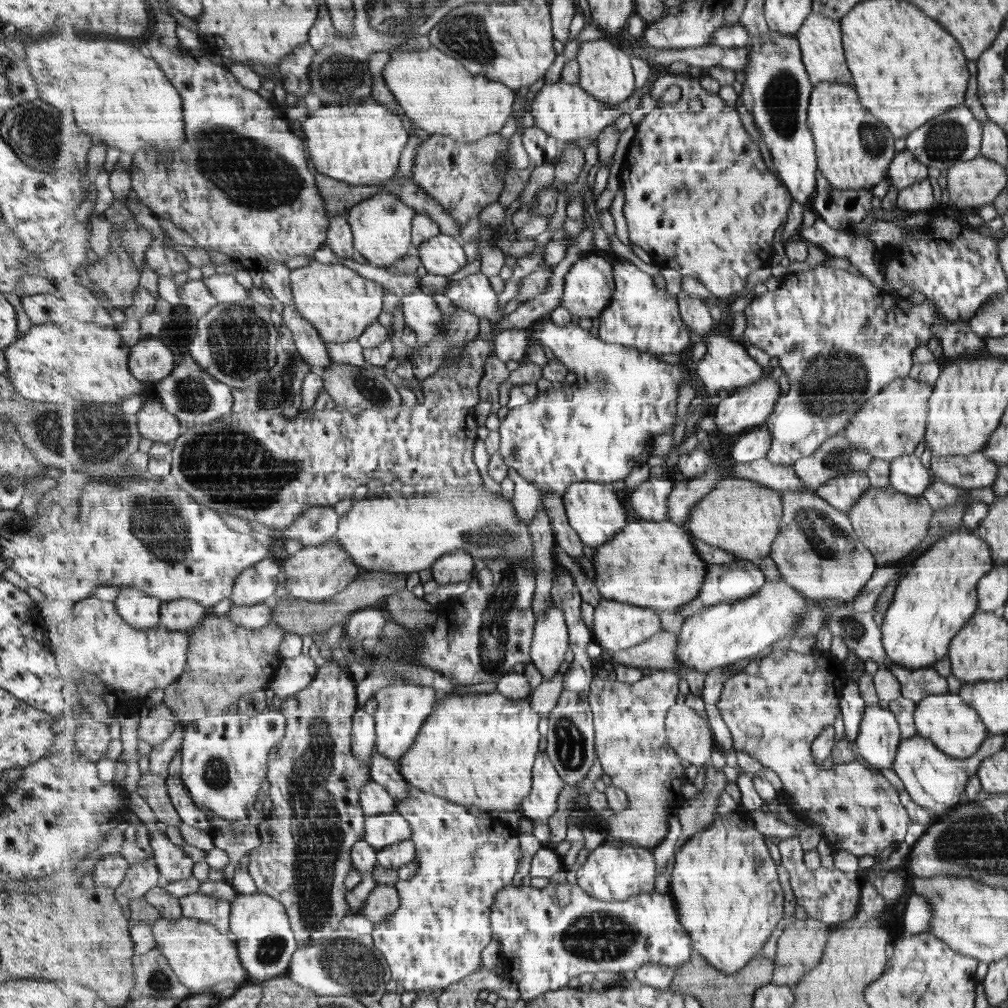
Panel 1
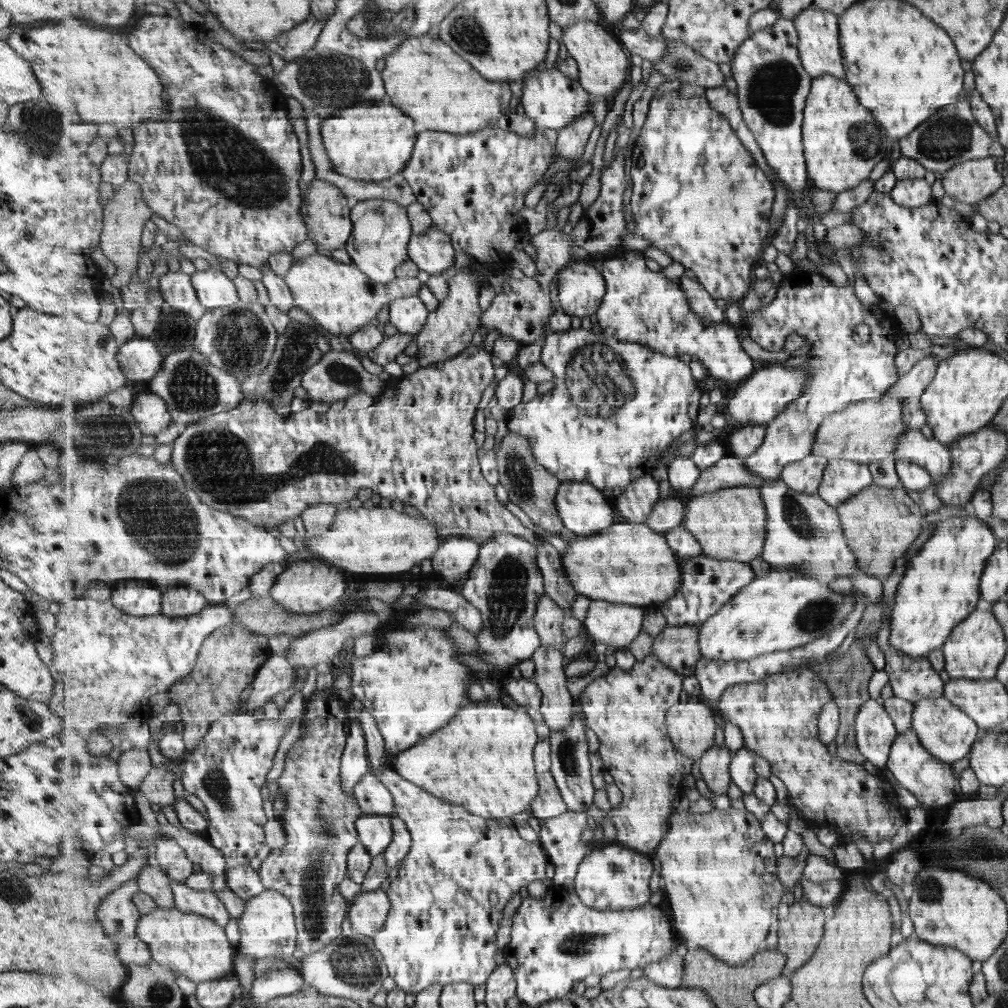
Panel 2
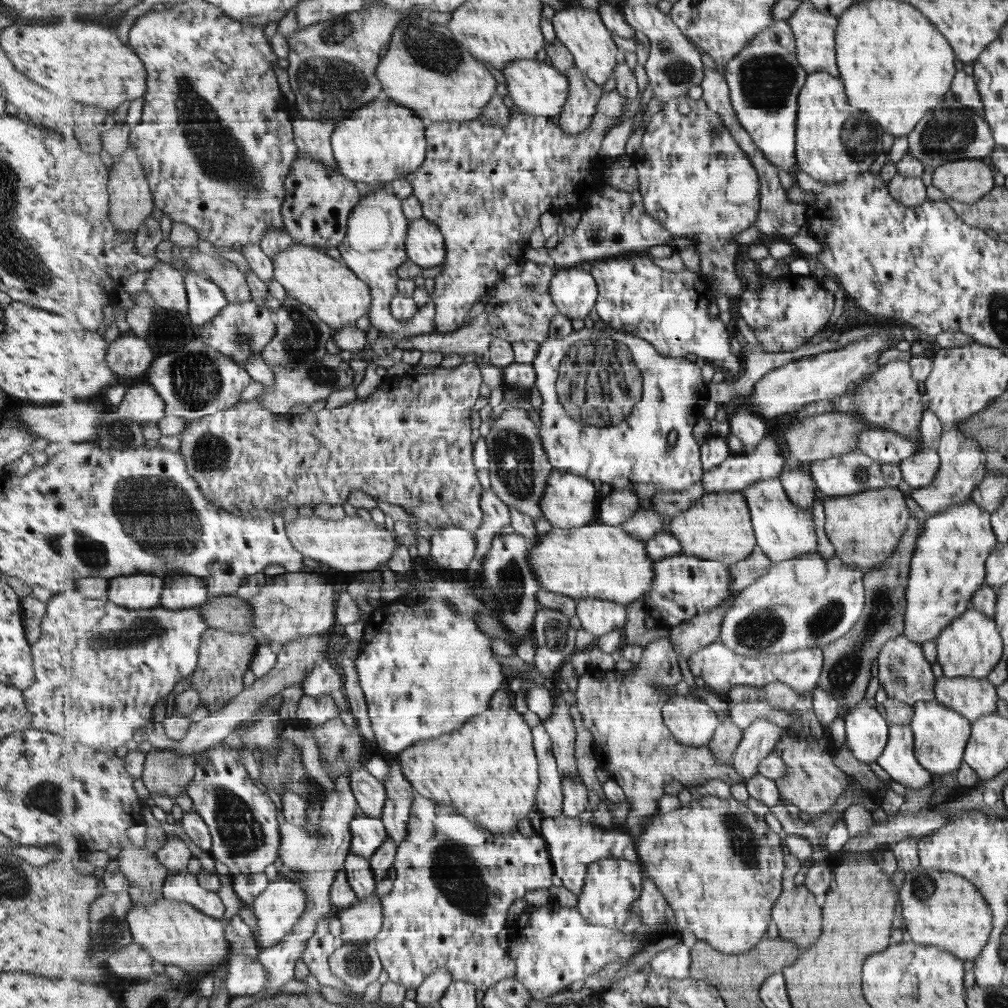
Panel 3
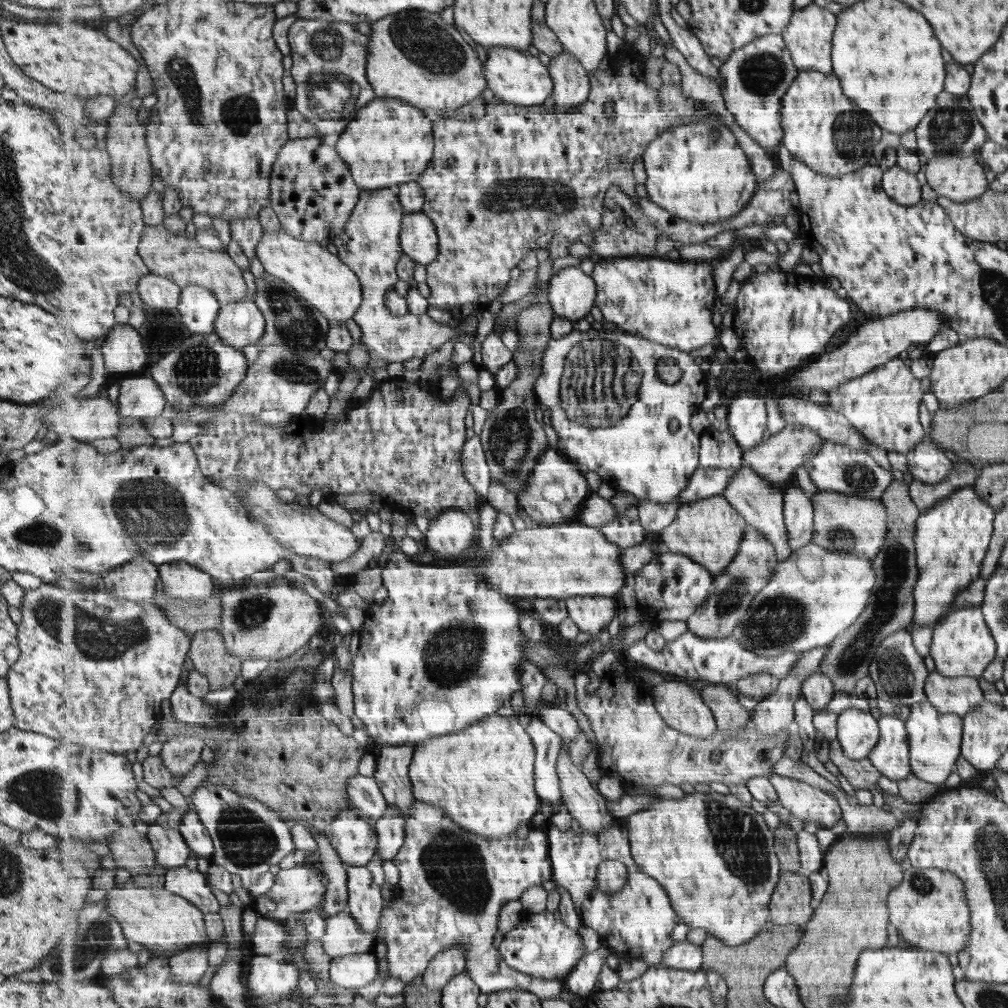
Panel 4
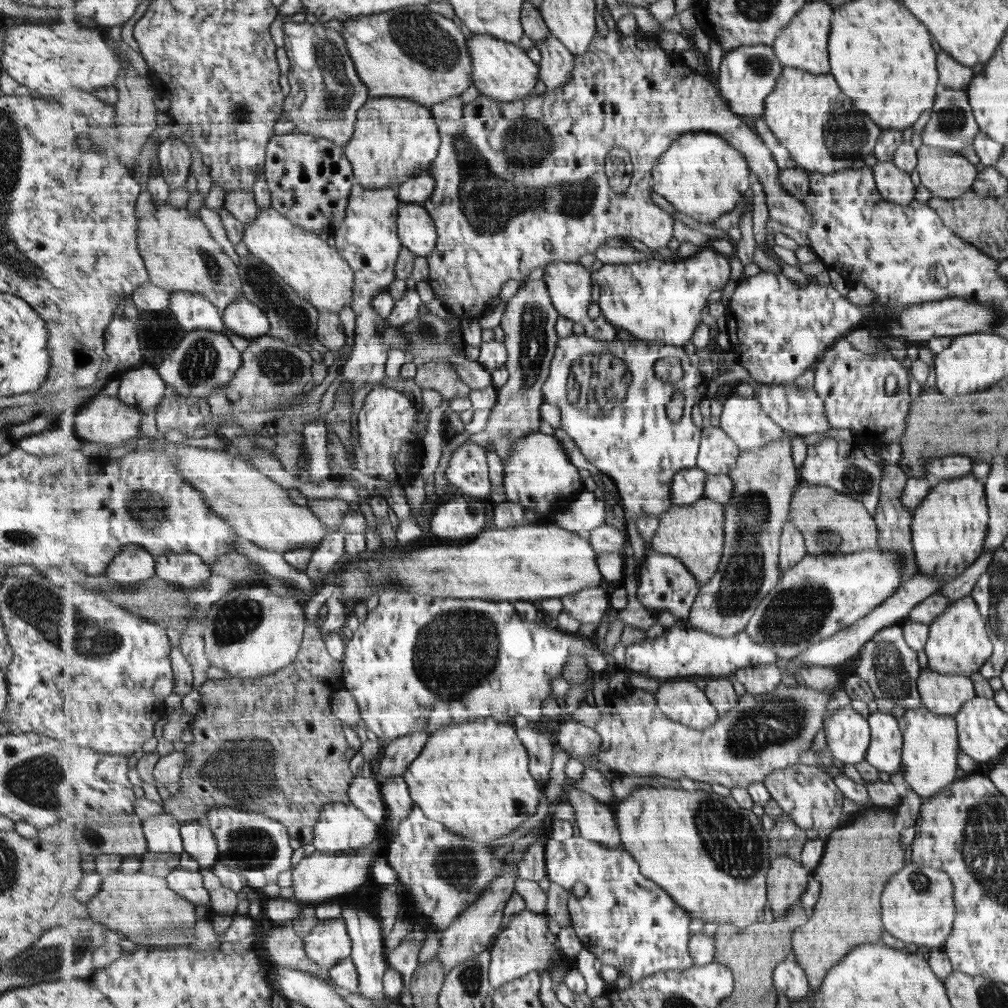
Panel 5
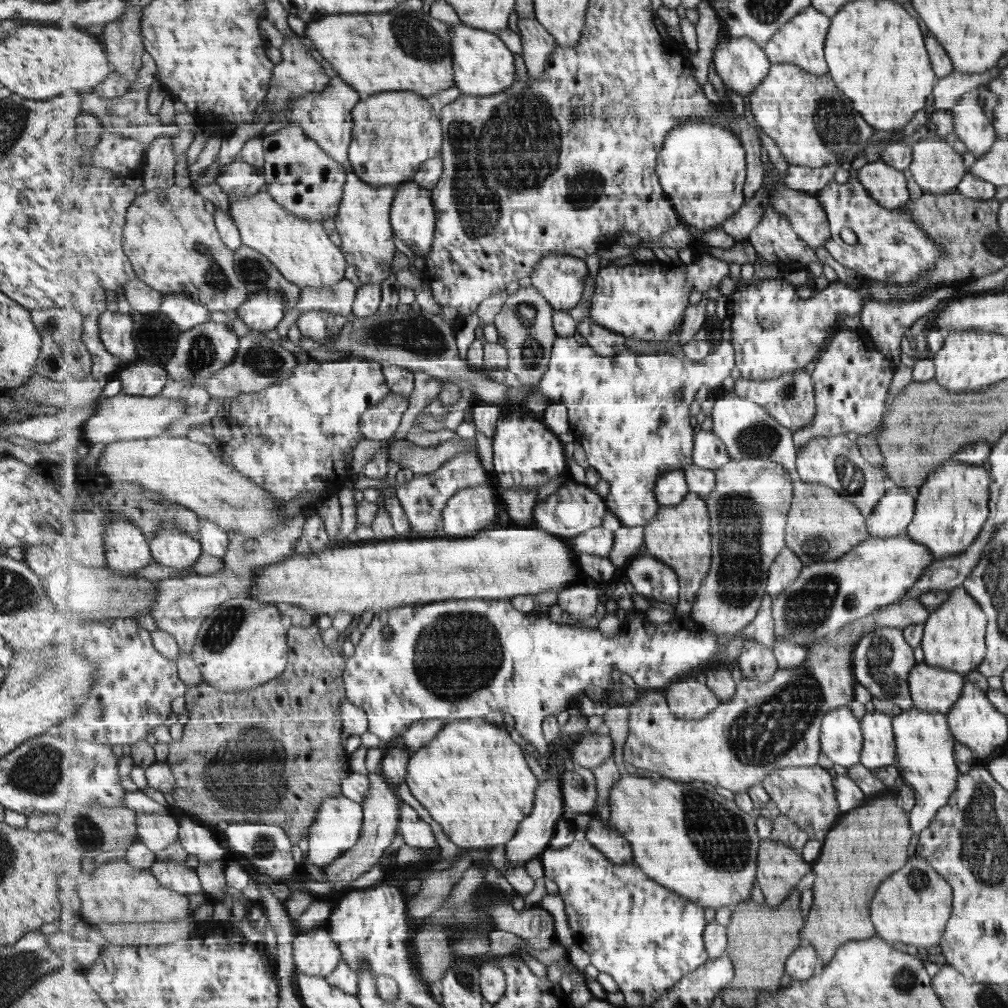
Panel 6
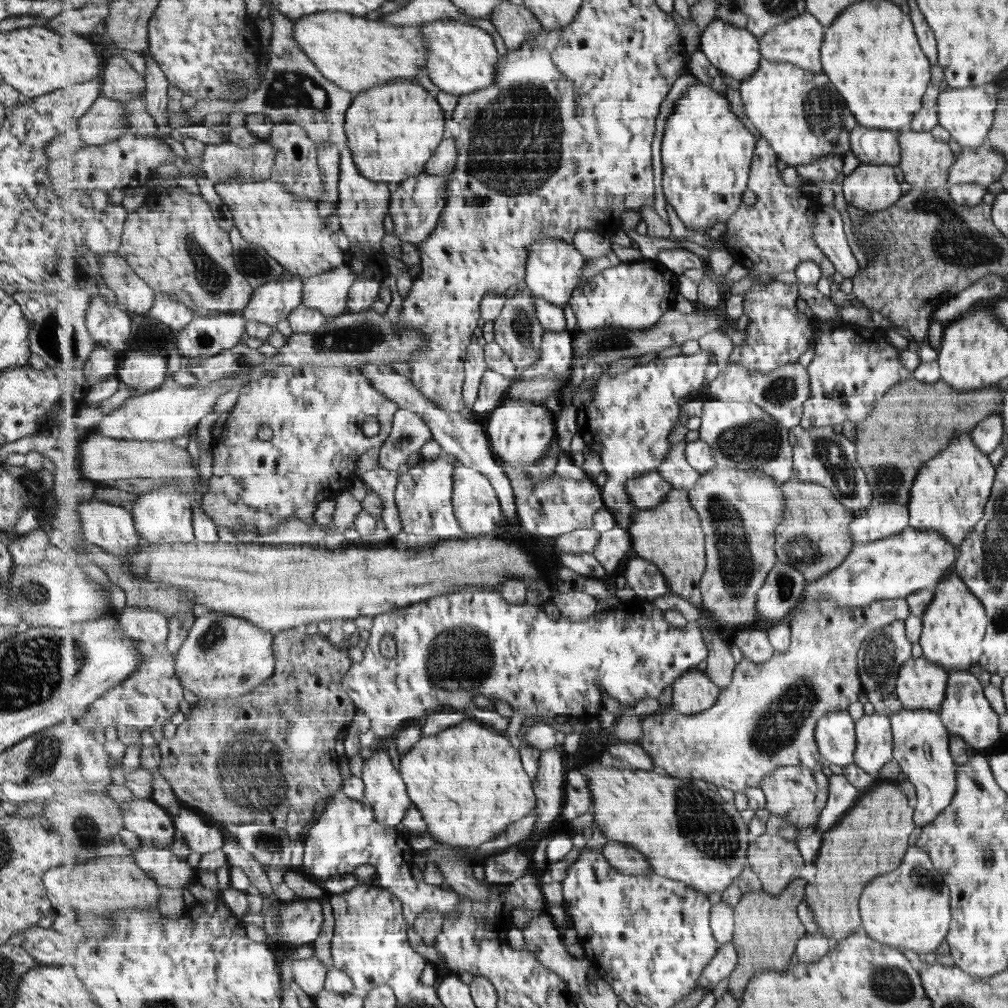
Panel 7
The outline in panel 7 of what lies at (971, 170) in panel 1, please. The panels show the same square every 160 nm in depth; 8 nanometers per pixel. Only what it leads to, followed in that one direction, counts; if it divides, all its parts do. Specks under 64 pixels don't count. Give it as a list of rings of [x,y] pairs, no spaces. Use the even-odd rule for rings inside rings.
[[[907,128],[902,130],[898,137],[902,150],[898,166],[904,174],[907,184],[915,189],[946,188],[947,173],[949,173],[950,166],[954,164],[949,146],[943,144],[943,141],[937,142],[929,131],[919,133]]]

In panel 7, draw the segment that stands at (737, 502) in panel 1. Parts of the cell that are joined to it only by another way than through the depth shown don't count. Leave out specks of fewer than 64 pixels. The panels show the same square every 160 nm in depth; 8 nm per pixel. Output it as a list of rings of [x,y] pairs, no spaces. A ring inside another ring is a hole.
[[[673,489],[659,506],[641,509],[635,514],[628,531],[633,538],[636,556],[654,562],[664,574],[672,593],[702,609],[700,584],[706,572],[706,532],[699,513],[691,504],[690,491]]]

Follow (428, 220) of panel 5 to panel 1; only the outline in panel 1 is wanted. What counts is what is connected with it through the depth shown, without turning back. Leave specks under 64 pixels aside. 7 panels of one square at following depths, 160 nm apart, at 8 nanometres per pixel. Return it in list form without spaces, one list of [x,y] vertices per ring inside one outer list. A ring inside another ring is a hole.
[[[443,232],[414,251],[426,271],[436,276],[449,277],[467,266],[467,254],[461,242]]]

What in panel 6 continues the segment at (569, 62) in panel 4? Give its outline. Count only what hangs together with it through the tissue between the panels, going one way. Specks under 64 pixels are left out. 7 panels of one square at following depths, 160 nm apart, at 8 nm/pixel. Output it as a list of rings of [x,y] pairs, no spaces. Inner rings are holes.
[[[536,18],[518,19],[523,56],[533,79],[540,79],[550,54],[559,46],[555,37]]]

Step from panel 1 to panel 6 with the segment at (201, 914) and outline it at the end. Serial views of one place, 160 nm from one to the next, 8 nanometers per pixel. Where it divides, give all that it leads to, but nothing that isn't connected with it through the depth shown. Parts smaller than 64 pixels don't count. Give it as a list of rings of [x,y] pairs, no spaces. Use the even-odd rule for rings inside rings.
[[[155,862],[151,868],[152,873],[163,886],[181,894],[205,894],[197,869],[177,862]]]

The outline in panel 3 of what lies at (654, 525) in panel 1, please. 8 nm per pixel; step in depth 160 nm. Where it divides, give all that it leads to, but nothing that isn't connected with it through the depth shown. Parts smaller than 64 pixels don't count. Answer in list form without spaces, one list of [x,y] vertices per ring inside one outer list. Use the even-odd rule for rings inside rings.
[[[601,522],[570,529],[552,528],[548,533],[539,535],[538,543],[531,546],[528,560],[537,580],[545,590],[565,594],[575,599],[595,597],[604,601],[630,605],[643,600],[652,587],[655,571],[654,562],[647,554],[646,541],[631,536],[620,526],[609,526]]]

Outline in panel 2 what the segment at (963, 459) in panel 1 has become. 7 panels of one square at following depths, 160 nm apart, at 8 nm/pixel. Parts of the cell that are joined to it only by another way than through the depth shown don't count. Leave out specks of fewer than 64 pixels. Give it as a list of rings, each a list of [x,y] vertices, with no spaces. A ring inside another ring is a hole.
[[[907,429],[906,433],[900,436],[895,459],[906,458],[909,463],[917,464],[924,468],[929,473],[931,480],[937,481],[942,479],[950,469],[950,456],[946,450],[947,447],[935,439],[925,438],[920,433],[920,430]]]

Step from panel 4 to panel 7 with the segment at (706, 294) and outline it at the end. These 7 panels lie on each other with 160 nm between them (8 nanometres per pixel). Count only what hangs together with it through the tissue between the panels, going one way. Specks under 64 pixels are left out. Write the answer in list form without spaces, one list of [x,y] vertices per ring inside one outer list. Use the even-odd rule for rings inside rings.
[[[638,260],[607,268],[599,275],[583,281],[571,298],[571,308],[578,329],[593,331],[605,327],[629,330],[650,329],[658,324],[665,312],[673,310],[677,294],[676,277],[661,262]]]

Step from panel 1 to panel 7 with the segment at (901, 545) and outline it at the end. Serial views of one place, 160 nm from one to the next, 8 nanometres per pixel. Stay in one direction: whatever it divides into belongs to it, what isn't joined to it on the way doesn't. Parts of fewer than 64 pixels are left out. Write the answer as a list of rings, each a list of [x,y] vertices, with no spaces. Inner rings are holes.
[[[793,478],[780,487],[785,493],[787,508],[783,522],[776,528],[775,533],[778,562],[794,566],[808,582],[813,582],[839,568],[855,547],[855,540],[850,531],[850,524],[854,521],[855,515],[826,486]]]

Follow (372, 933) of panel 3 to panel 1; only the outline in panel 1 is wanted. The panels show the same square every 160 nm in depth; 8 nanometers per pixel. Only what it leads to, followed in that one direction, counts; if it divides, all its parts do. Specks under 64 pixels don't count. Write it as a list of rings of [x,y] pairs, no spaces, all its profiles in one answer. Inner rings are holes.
[[[377,885],[369,895],[361,913],[369,917],[376,926],[384,925],[397,909],[401,906],[402,898],[396,885]]]

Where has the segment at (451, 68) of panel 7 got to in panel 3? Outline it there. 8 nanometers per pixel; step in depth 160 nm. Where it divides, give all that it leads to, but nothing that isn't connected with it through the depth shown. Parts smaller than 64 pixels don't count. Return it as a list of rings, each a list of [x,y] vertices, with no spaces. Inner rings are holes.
[[[519,59],[501,70],[506,78],[508,94],[521,112],[530,115],[546,117],[560,116],[564,104],[567,102],[570,91],[570,79],[560,70],[557,70],[548,60]]]

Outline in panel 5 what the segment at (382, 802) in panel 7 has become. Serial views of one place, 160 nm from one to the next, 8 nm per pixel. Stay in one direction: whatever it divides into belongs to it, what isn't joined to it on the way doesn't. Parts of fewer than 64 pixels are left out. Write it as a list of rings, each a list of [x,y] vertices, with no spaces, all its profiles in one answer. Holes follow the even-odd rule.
[[[384,823],[378,825],[378,835],[373,844],[351,850],[344,854],[320,854],[315,853],[308,858],[303,858],[293,870],[293,901],[301,905],[316,905],[322,908],[331,900],[341,895],[356,893],[359,886],[363,886],[370,879],[371,868],[381,854],[386,854],[387,844],[385,840]]]

